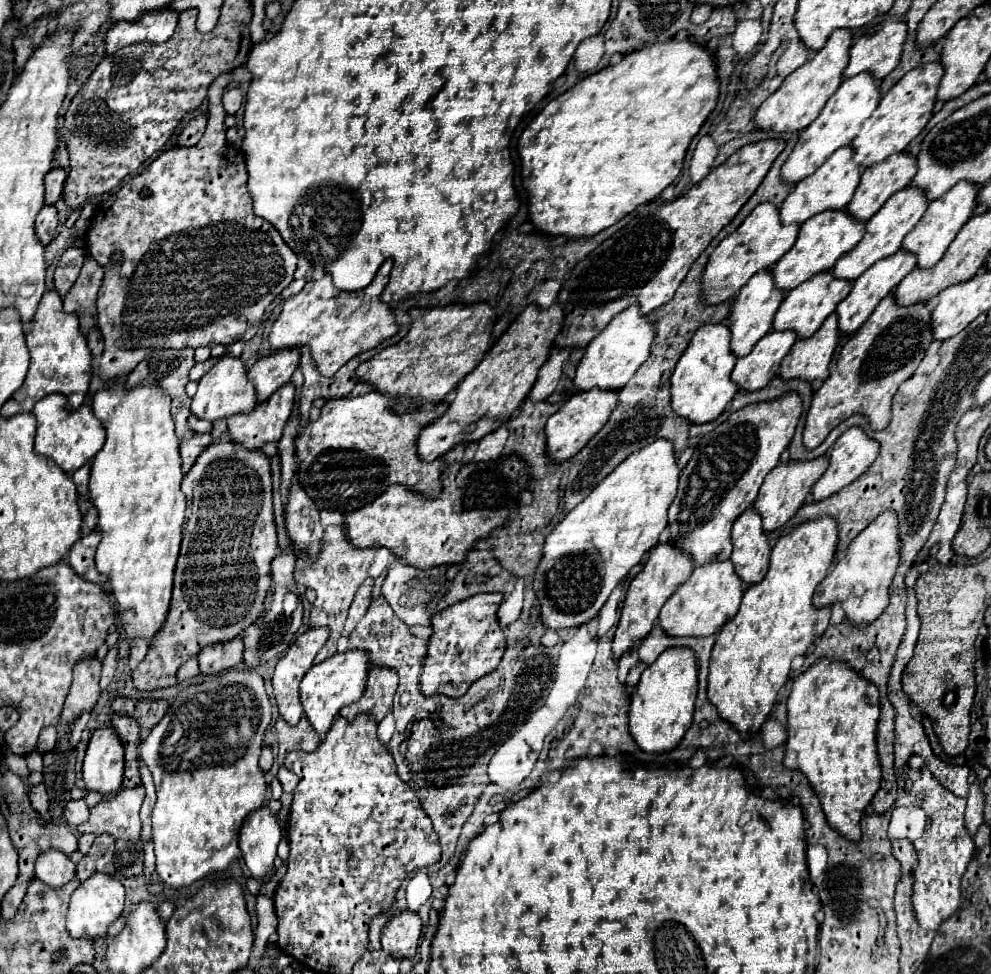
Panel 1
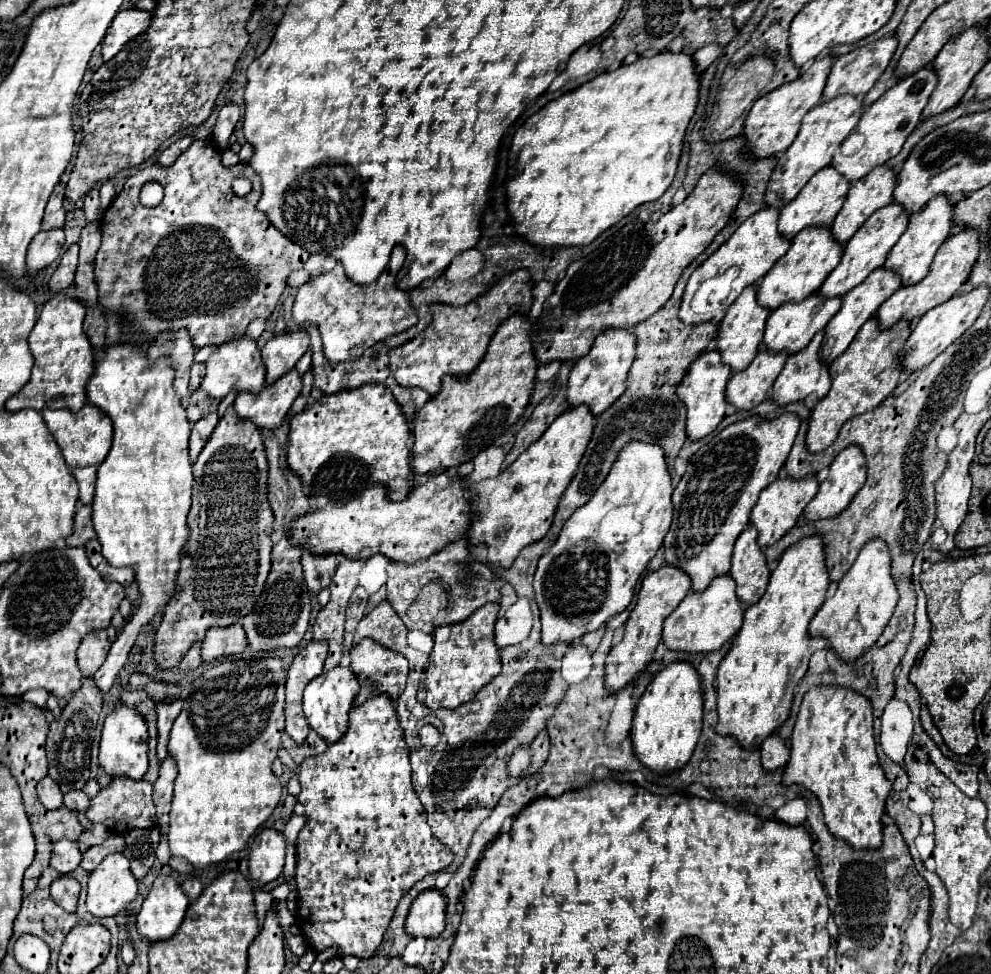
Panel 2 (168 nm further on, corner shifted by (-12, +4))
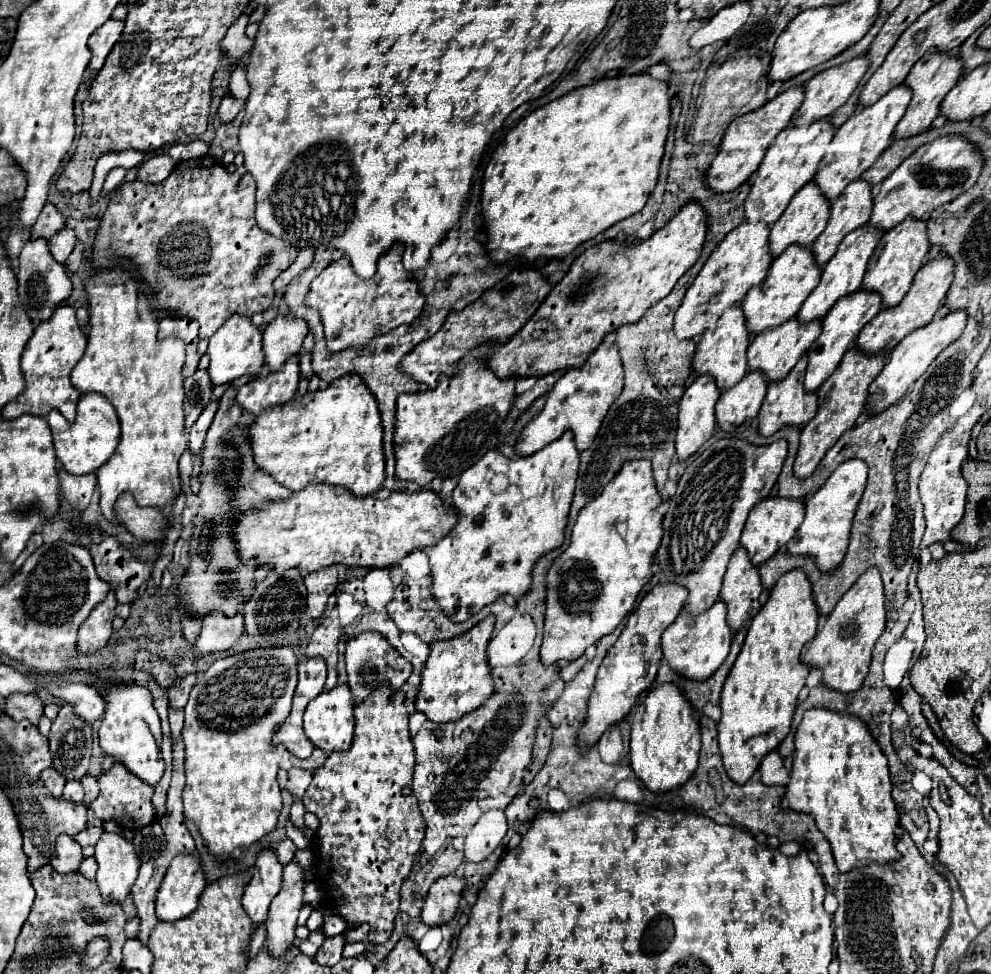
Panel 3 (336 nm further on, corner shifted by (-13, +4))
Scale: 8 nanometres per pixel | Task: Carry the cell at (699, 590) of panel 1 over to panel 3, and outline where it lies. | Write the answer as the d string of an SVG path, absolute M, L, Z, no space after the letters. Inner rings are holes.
M719 598L709 610L689 616L691 622L679 622L679 618L665 630L661 638L661 648L663 648L663 658L669 662L669 666L677 672L681 672L687 678L693 680L705 680L709 678L721 662L727 658L731 640L733 640L733 630L727 624L727 606Z

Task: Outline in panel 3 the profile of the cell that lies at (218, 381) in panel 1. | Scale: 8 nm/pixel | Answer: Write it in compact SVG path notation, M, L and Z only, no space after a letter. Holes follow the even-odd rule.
M231 316L211 338L209 338L209 348L207 354L211 358L211 364L207 368L211 382L215 386L233 382L235 378L241 376L255 376L261 366L265 364L263 360L263 348L261 348L261 330L251 324L249 318L243 316Z

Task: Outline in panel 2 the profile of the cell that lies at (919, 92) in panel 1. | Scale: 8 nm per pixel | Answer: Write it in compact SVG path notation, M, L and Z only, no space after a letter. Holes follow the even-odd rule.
M926 66L926 68L918 70L916 74L900 80L888 92L884 92L872 106L868 106L864 110L856 128L843 142L839 153L833 154L830 166L840 170L840 174L848 182L856 182L856 180L864 178L872 168L882 166L890 158L894 158L900 152L904 138L908 138L908 134L920 124L922 108L926 106L928 94L932 94L934 86L936 86L936 74L930 66Z

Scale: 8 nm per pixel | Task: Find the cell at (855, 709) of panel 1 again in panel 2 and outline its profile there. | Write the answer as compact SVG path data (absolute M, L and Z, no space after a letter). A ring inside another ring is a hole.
M814 686L804 694L798 718L796 718L796 726L790 738L790 762L784 768L784 778L782 778L784 786L804 786L806 790L810 790L822 806L822 812L826 814L826 826L830 830L830 834L834 838L844 840L848 846L852 846L854 850L876 850L882 846L882 814L884 814L884 806L886 806L886 798L890 794L890 782L884 776L882 766L878 764L878 756L876 756L876 740L874 740L874 732L872 732L872 706L868 706L866 698L860 698L860 694L852 694L852 690L840 690L838 686Z

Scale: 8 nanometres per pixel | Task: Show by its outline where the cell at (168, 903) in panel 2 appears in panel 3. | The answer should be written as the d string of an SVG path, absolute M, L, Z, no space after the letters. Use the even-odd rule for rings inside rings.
M177 856L173 858L155 900L155 914L159 922L177 922L189 916L199 902L205 888L199 858Z

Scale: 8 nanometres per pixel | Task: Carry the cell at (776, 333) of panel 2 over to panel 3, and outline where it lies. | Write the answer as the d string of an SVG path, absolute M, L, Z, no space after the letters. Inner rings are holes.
M793 316L777 328L763 330L749 344L749 350L747 350L749 370L761 370L771 382L785 378L785 374L789 374L789 370L797 364L797 360L809 350L811 342L821 334L821 328L823 328L821 322L823 322L821 318L819 320L815 318L813 322L799 322L799 318Z

